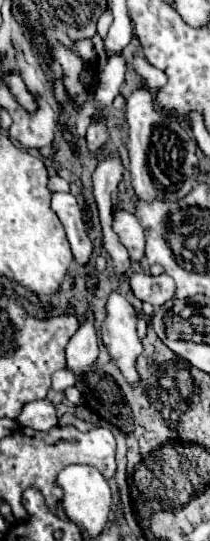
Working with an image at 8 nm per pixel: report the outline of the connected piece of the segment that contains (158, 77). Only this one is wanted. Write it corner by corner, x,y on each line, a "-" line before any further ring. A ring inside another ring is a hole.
135,55
135,57
133,57
133,69
135,69
137,75
141,77
143,87
147,87
149,91
159,89
159,87
163,87
163,85
167,83
167,75
165,75
163,71
155,69
153,65
149,65
141,55

